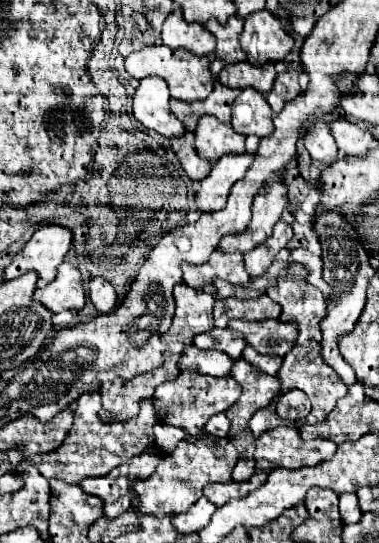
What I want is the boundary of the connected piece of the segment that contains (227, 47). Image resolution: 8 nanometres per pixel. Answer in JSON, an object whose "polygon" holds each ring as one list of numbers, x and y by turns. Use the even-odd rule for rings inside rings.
{"polygon":[[232,16,228,20,226,26,214,22,214,18,210,22,206,22,204,26,216,36,216,58,214,62,210,64,210,72,214,74,214,78,220,74,222,68,226,68,228,64,234,64,234,62,244,62,246,60,246,54,242,52,240,48,240,42,238,42,238,36,242,32,242,22,244,18,238,18,238,16]]}

